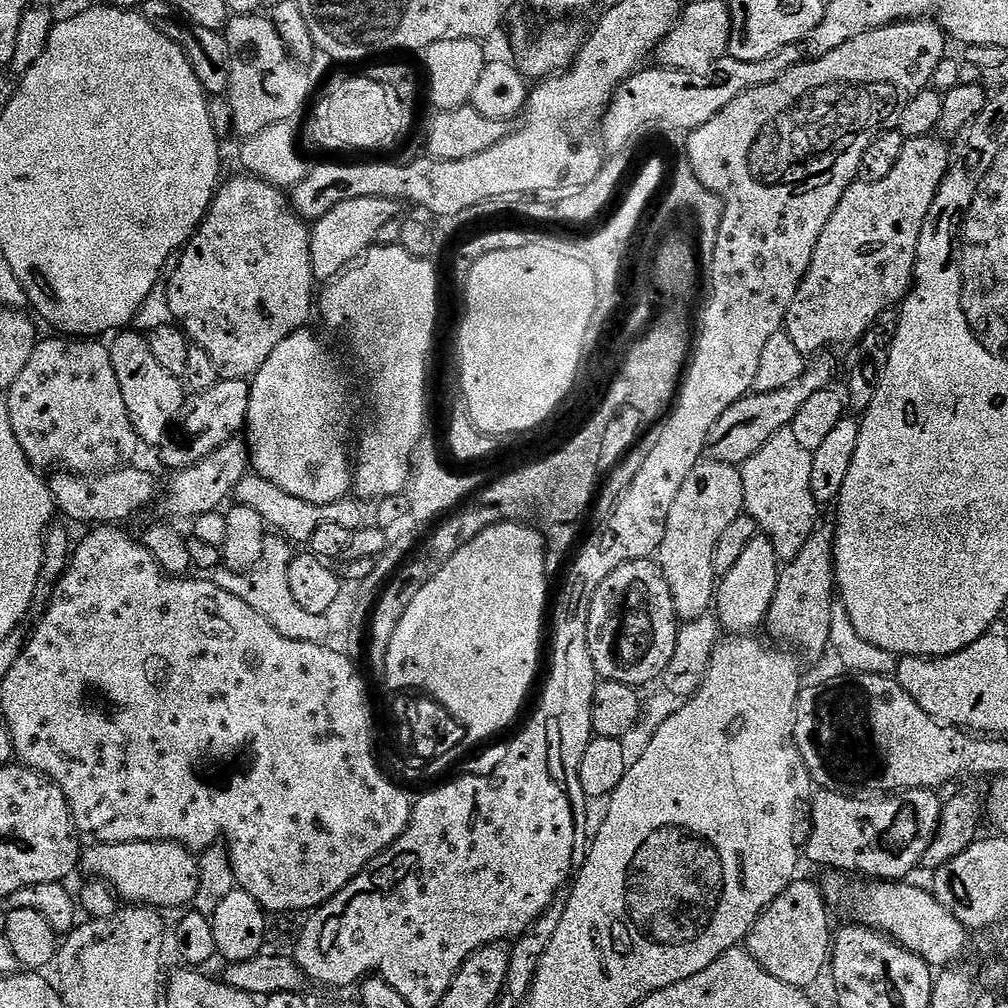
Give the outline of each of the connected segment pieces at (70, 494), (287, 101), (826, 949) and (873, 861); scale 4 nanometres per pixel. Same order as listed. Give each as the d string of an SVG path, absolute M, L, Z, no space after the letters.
M125 466L118 468L114 472L102 472L91 476L81 476L74 472L56 470L51 473L48 480L48 489L52 495L52 501L56 503L56 511L62 517L69 516L72 520L77 520L80 524L87 526L120 526L131 518L135 512L140 512L156 496L156 480L148 472L143 472L140 468Z
M264 14L232 16L222 35L228 43L228 63L232 66L226 99L235 135L251 138L270 126L296 118L292 116L299 114L304 103L309 103L308 91L312 84L271 19Z
M797 878L793 880L791 886L785 890L770 907L756 919L754 926L748 932L746 951L752 955L754 962L758 962L758 966L762 966L762 970L766 970L766 974L778 978L778 982L786 982L790 986L801 990L811 989L811 984L814 983L823 972L825 975L826 969L830 964L834 928L828 925L828 912L830 912L830 905L824 901L824 895L820 892L819 883L813 882L813 884L811 884L808 880Z
M912 788L909 792L884 794L879 798L857 798L843 796L837 792L817 791L811 797L812 833L808 836L808 845L803 845L802 852L812 864L821 864L824 870L835 870L841 874L861 872L872 876L876 882L904 882L916 867L924 863L931 840L939 826L941 797L930 788Z

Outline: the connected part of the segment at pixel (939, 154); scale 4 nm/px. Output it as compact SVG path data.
M935 135L905 140L898 163L889 176L873 184L854 182L842 194L834 214L830 214L830 222L826 222L826 230L822 230L822 238L818 238L818 246L814 246L814 258L784 319L783 331L806 358L839 344L855 345L883 312L895 309L908 295L914 283L922 226L950 167L948 148L943 143L947 144Z

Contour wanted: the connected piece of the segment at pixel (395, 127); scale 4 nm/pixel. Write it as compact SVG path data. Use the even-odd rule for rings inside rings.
M362 74L356 76L336 76L320 92L320 97L311 105L312 121L308 128L312 131L312 140L320 148L328 152L384 152L392 148L400 140L401 113L396 110L396 102L387 88L378 86L378 82L370 82Z

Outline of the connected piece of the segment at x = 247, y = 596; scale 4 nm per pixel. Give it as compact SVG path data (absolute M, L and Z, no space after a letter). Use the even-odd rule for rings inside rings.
M269 534L262 546L262 558L249 572L231 572L226 567L219 567L211 573L212 583L218 585L226 594L234 594L234 598L242 598L250 610L258 610L282 638L290 638L298 642L310 642L311 644L323 644L326 633L326 618L318 614L306 614L302 606L294 598L290 590L290 562L294 555L294 549L276 534Z

